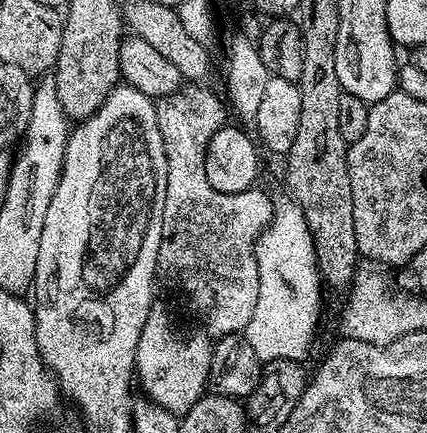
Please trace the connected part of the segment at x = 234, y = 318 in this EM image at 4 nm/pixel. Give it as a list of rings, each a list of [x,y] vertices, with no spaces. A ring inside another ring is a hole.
[[[188,83],[156,101],[158,131],[162,131],[162,147],[166,151],[166,203],[162,211],[162,239],[156,264],[163,280],[165,277],[173,281],[184,292],[189,307],[204,320],[203,328],[219,339],[228,333],[244,330],[250,323],[250,315],[254,315],[254,307],[258,307],[260,280],[256,240],[272,221],[274,201],[259,193],[256,187],[244,193],[223,193],[210,187],[210,179],[206,179],[206,151],[210,139],[214,139],[214,131],[226,124],[230,113],[225,98],[208,88],[212,87]]]

